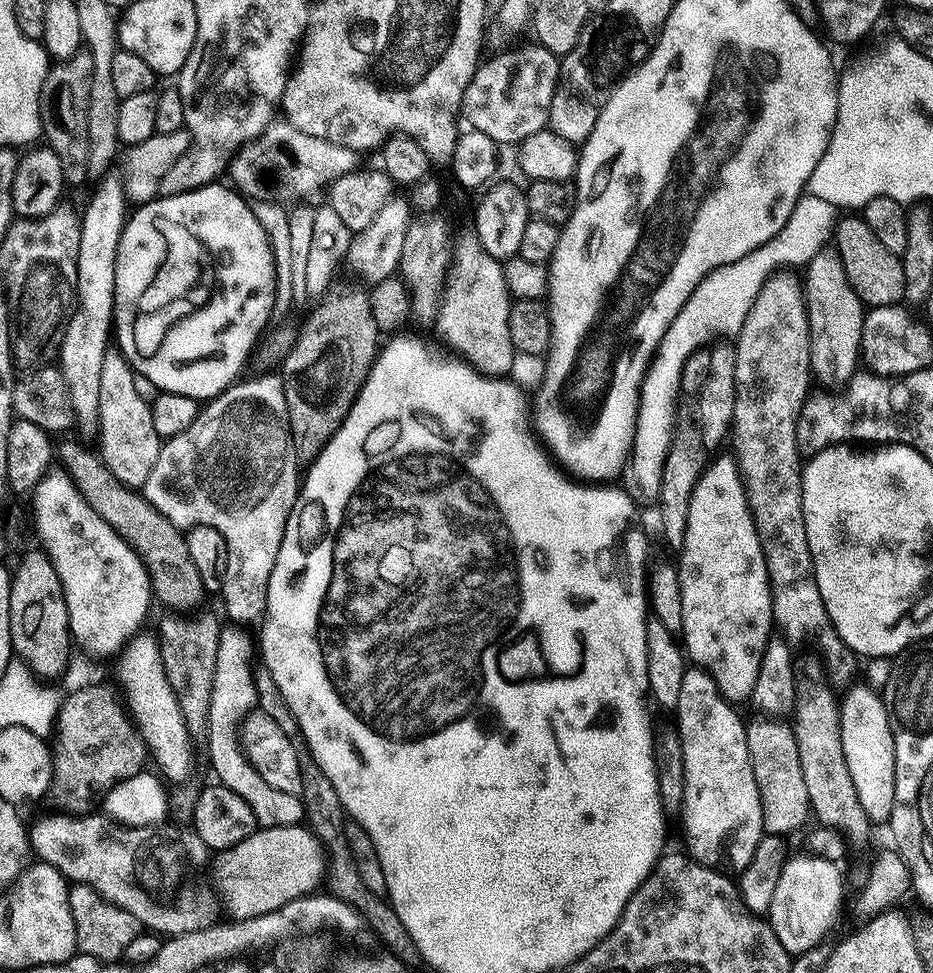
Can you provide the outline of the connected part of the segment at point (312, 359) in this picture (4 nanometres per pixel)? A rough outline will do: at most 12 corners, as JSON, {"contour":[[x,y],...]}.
{"contour":[[333,283],[282,371],[292,445],[315,460],[382,340],[367,287]]}

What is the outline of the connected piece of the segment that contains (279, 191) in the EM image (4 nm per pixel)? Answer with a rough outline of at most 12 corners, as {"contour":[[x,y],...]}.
{"contour":[[273,122],[236,149],[249,201],[295,206],[357,171],[357,153]]}

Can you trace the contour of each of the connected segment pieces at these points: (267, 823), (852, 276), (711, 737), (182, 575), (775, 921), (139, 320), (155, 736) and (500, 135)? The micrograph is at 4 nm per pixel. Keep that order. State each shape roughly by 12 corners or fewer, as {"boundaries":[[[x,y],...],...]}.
{"boundaries":[[[224,626],[208,715],[208,760],[262,828],[305,819],[244,753],[257,707],[254,640]],[[859,215],[830,236],[869,309],[904,300],[904,265]],[[690,666],[674,716],[691,859],[746,870],[766,835],[746,724]],[[59,441],[58,464],[140,556],[172,610],[206,596],[175,528],[95,451]],[[785,860],[766,916],[789,954],[825,943],[844,904],[837,862]],[[227,183],[129,215],[114,344],[161,392],[237,383],[278,265]],[[155,635],[119,657],[126,704],[169,785],[191,778],[194,734]],[[539,44],[481,63],[460,103],[497,145],[545,131],[560,60]]]}

